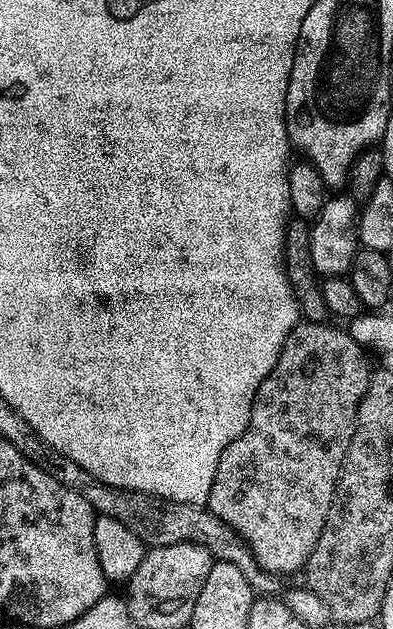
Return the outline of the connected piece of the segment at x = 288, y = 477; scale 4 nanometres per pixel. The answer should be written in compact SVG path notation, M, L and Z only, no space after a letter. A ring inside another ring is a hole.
M300 322L295 325L295 329L289 334L281 354L277 358L277 366L261 382L261 386L255 395L255 401L251 407L251 417L249 426L221 454L217 462L217 474L213 478L213 486L209 490L209 498L206 502L206 509L212 512L217 518L221 518L235 532L235 535L247 545L256 563L263 568L264 572L280 574L279 572L295 572L304 567L307 559L311 557L311 552L317 546L317 538L321 538L321 530L325 526L325 518L329 514L329 506L335 497L335 483L339 480L339 471L343 469L343 459L349 450L349 442L353 438L355 429L355 419L361 398L371 381L373 371L372 365L367 365L368 353L365 349L350 337L347 330L342 327L334 328L331 322L312 324L310 322Z

